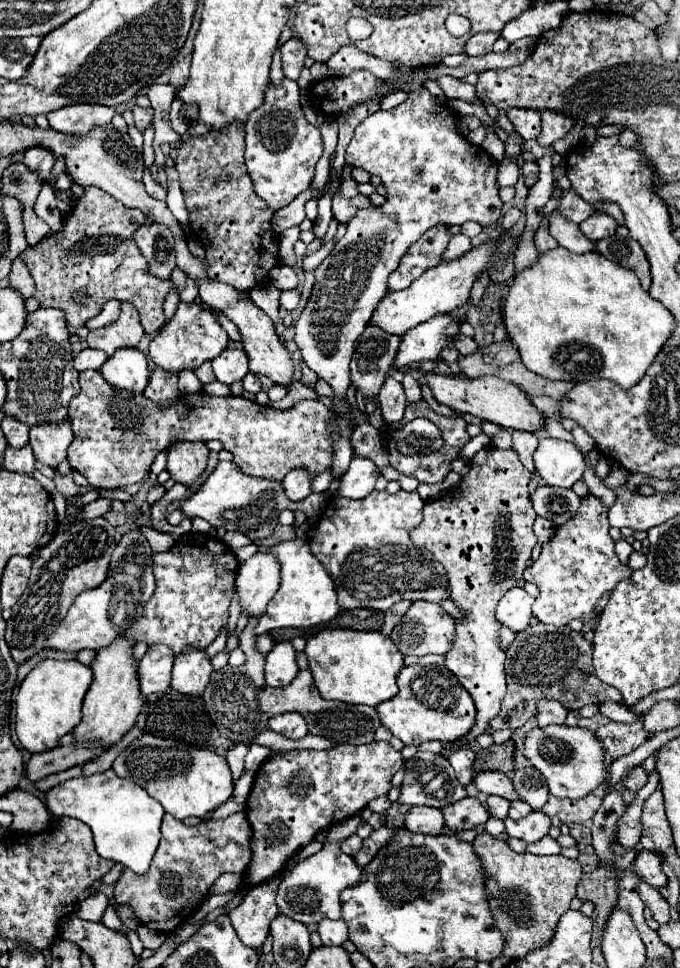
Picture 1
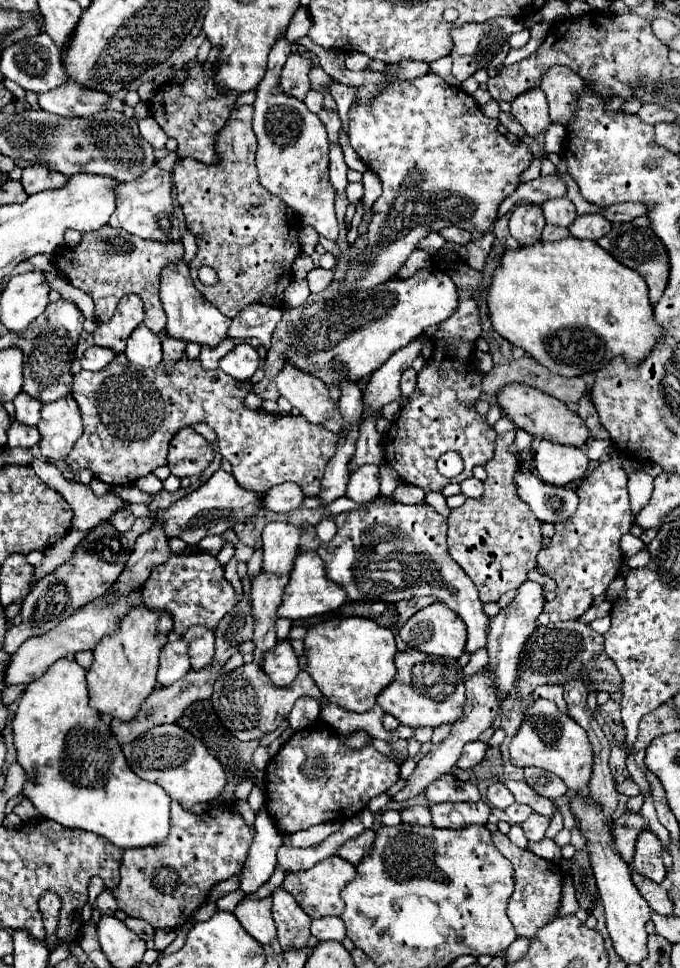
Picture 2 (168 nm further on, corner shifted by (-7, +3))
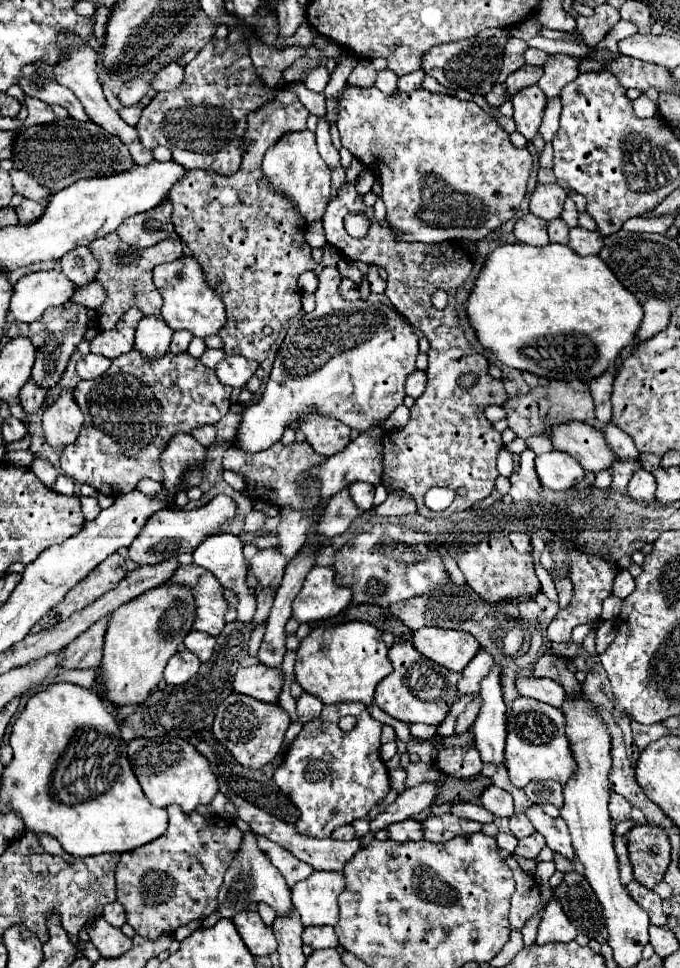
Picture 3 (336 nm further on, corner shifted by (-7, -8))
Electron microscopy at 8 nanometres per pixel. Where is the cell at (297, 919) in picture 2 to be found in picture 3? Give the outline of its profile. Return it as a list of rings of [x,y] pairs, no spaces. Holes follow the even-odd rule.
[[[252,830],[242,832],[242,844],[238,848],[238,854],[234,856],[230,868],[226,870],[224,882],[218,892],[218,912],[224,918],[232,918],[236,912],[244,910],[244,902],[246,904],[248,902],[266,902],[278,914],[284,914],[292,908],[290,888],[286,886],[286,880],[280,876],[280,872],[276,872],[276,868],[272,866],[268,856],[258,848],[258,840]]]

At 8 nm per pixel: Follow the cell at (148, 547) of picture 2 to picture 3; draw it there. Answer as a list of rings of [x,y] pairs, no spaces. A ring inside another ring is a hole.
[[[108,616],[92,624],[86,632],[82,632],[62,654],[60,668],[62,670],[84,670],[84,668],[98,668],[102,660],[102,644],[108,626]]]

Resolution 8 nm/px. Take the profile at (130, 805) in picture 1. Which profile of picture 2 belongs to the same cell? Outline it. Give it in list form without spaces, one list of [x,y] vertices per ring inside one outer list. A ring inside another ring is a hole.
[[[60,659],[56,661],[40,679],[32,681],[32,685],[26,687],[20,703],[18,703],[18,711],[14,715],[12,721],[12,731],[14,731],[14,745],[18,751],[18,763],[24,767],[24,771],[34,779],[28,781],[24,787],[24,795],[34,803],[34,807],[38,809],[38,813],[46,819],[52,819],[64,827],[70,829],[84,829],[84,831],[92,831],[104,839],[108,839],[112,845],[120,847],[120,849],[142,849],[142,847],[154,847],[154,845],[162,845],[168,837],[168,817],[170,817],[170,797],[168,793],[164,793],[164,789],[156,783],[148,783],[144,779],[140,779],[126,763],[120,745],[110,737],[110,733],[106,731],[104,725],[100,725],[100,715],[88,707],[88,687],[86,687],[86,669],[80,667],[74,659]]]

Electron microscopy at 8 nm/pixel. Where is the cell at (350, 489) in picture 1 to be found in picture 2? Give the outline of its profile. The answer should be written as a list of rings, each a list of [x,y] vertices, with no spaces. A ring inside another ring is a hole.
[[[362,465],[356,473],[350,475],[350,483],[346,489],[346,497],[356,503],[366,503],[378,497],[380,485],[380,469],[378,465]]]

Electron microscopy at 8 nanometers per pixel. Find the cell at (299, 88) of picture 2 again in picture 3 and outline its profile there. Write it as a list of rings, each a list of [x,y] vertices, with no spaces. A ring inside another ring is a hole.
[[[288,86],[282,88],[274,102],[268,102],[264,108],[248,116],[248,130],[244,140],[246,152],[236,174],[220,176],[216,172],[202,169],[188,170],[188,174],[170,192],[170,200],[174,206],[172,224],[176,228],[176,234],[186,240],[192,256],[200,260],[204,274],[210,286],[214,286],[216,294],[224,296],[228,324],[220,328],[218,336],[222,338],[222,350],[228,356],[242,354],[250,360],[264,362],[282,326],[302,310],[298,276],[306,270],[316,270],[318,266],[310,256],[312,248],[304,240],[304,220],[300,220],[300,216],[296,216],[296,208],[292,208],[292,204],[288,204],[288,200],[284,200],[284,196],[280,196],[280,192],[276,192],[276,188],[272,188],[268,180],[264,180],[260,168],[268,146],[276,144],[276,140],[280,140],[284,132],[306,130],[306,118],[308,110],[300,104],[294,92]]]

